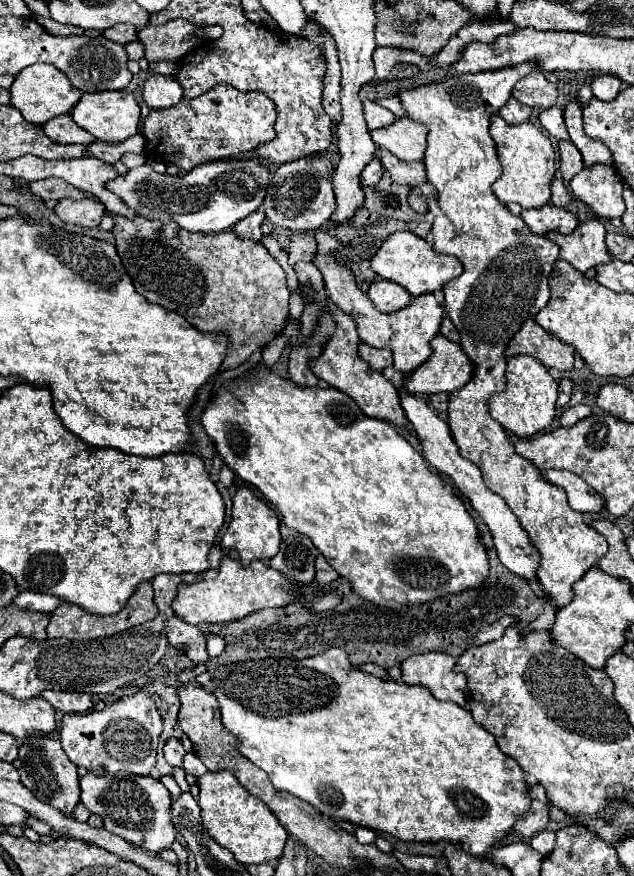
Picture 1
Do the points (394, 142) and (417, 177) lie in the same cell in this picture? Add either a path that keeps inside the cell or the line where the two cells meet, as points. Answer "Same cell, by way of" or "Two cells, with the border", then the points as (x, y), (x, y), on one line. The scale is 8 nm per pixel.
Two cells, with the border (378, 151), (385, 149), (399, 160), (404, 160), (405, 162), (424, 161)

